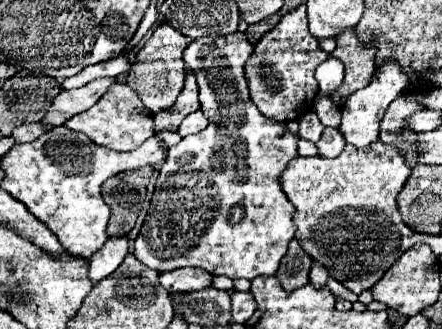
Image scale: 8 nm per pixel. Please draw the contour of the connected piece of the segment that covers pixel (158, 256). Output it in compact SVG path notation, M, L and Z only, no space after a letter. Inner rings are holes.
M244 33L198 39L184 53L186 65L196 73L202 113L210 125L196 137L184 137L174 145L160 167L146 221L134 241L136 259L158 273L178 267L200 267L210 275L244 277L248 281L258 275L276 275L280 259L286 255L288 243L294 237L294 207L282 193L278 177L286 169L286 163L298 155L298 137L286 131L286 123L262 115L252 103L244 79L244 65L252 53L254 45L246 41Z

